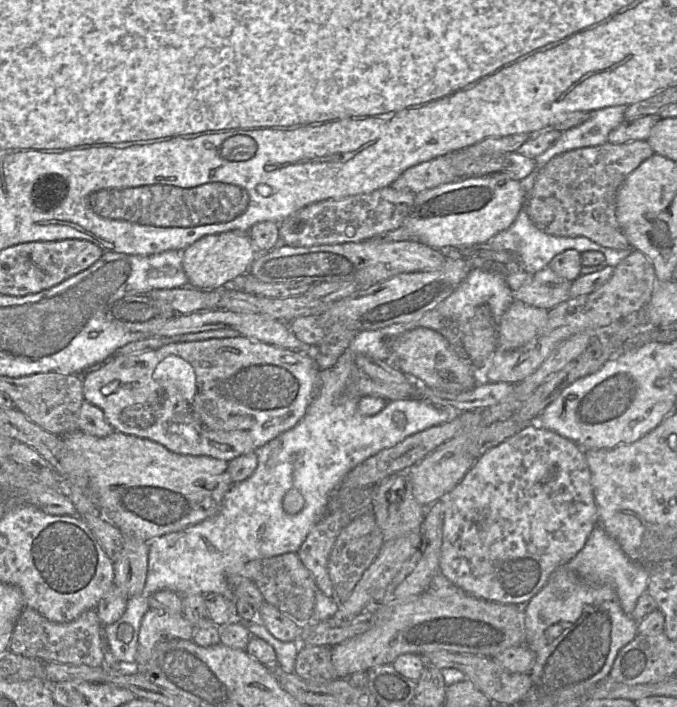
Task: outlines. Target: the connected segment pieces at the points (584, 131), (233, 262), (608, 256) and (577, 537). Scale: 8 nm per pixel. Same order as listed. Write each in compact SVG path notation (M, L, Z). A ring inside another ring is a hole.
M617 105L589 112L590 116L584 123L563 131L551 147L535 158L534 170L520 180L525 193L530 192L540 169L553 157L570 150L608 142L609 133L624 121L626 109L627 105Z
M228 231L201 238L182 251L182 265L190 287L200 290L219 290L228 287L238 276L249 272L258 256L248 233Z
M524 206L520 209L514 222L507 229L497 233L488 242L489 246L496 251L503 250L511 252L515 256L515 260L521 269L531 275L546 268L556 255L568 249L574 249L580 253L591 250L601 252L605 257L605 264L611 267L615 267L619 264L623 259L629 256L633 250L632 248L624 250L606 248L583 236L560 237L549 235L534 225ZM518 242L520 242L519 246L517 246Z
M537 423L524 425L516 434L505 439L479 457L455 487L445 495L443 537L440 550L439 571L465 593L479 599L525 606L545 585L552 572L565 565L585 545L598 523L598 512L591 484L591 473L584 450L571 440L545 429Z

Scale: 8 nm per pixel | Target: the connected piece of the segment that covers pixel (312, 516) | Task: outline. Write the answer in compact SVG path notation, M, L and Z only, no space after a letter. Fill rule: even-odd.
M472 269L448 298L418 320L358 333L333 367L320 370L319 390L302 419L294 427L256 450L255 471L247 479L231 486L224 495L218 511L197 524L164 534L149 543L147 575L142 593L128 598L123 615L116 622L104 626L104 636L109 649L120 662L121 669L125 669L127 665L133 665L136 660L141 621L150 609L148 600L153 593L160 590L171 590L179 595L214 592L235 600L233 588L226 578L228 568L244 565L252 560L267 559L289 552L297 553L309 532L328 513L329 499L354 467L381 450L392 448L416 433L442 425L458 414L454 407L437 408L413 397L388 401L383 410L373 416L360 414L357 408L360 398L349 396L347 389L354 380L366 376L355 364L357 355L362 354L373 359L389 361L392 355L392 344L398 336L415 328L428 328L440 332L446 321L456 322L462 332L462 324L468 322L474 315L475 309L483 304L490 307L498 325L499 320L514 301L513 291L501 273Z

